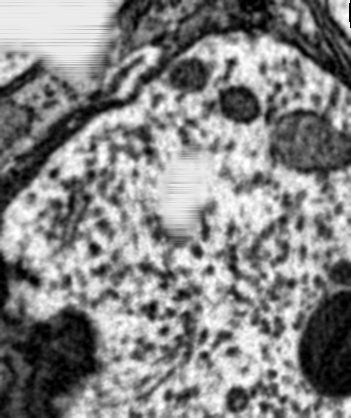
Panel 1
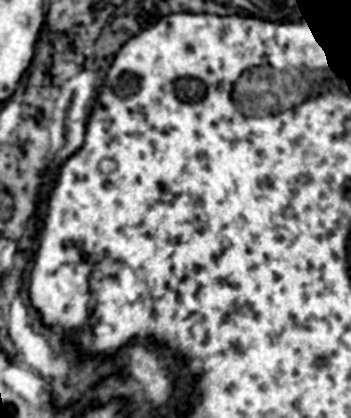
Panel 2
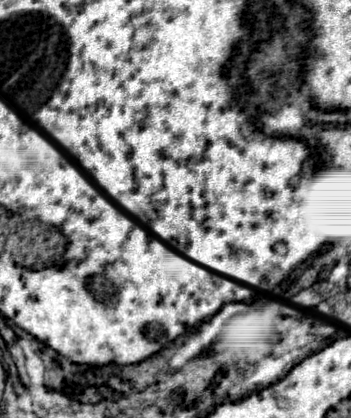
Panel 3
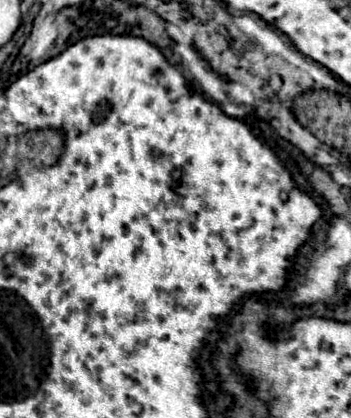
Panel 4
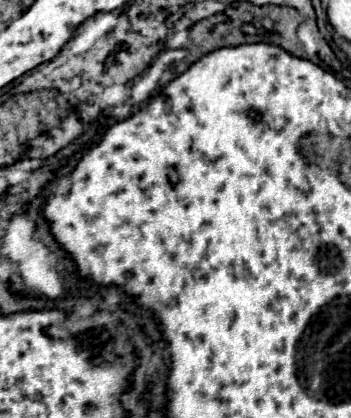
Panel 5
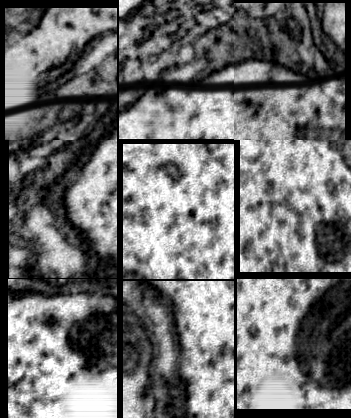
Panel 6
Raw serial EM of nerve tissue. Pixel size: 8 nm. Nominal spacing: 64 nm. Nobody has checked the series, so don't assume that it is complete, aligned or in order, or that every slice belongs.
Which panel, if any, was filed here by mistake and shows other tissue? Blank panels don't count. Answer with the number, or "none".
none

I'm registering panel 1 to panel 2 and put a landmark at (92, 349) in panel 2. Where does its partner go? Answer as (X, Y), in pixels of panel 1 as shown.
(37, 291)

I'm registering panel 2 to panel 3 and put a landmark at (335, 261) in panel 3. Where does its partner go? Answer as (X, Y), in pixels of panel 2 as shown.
(18, 265)

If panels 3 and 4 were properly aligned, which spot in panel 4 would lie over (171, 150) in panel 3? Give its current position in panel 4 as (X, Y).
(170, 281)

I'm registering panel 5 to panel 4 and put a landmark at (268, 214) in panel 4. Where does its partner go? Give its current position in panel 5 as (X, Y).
(81, 211)

